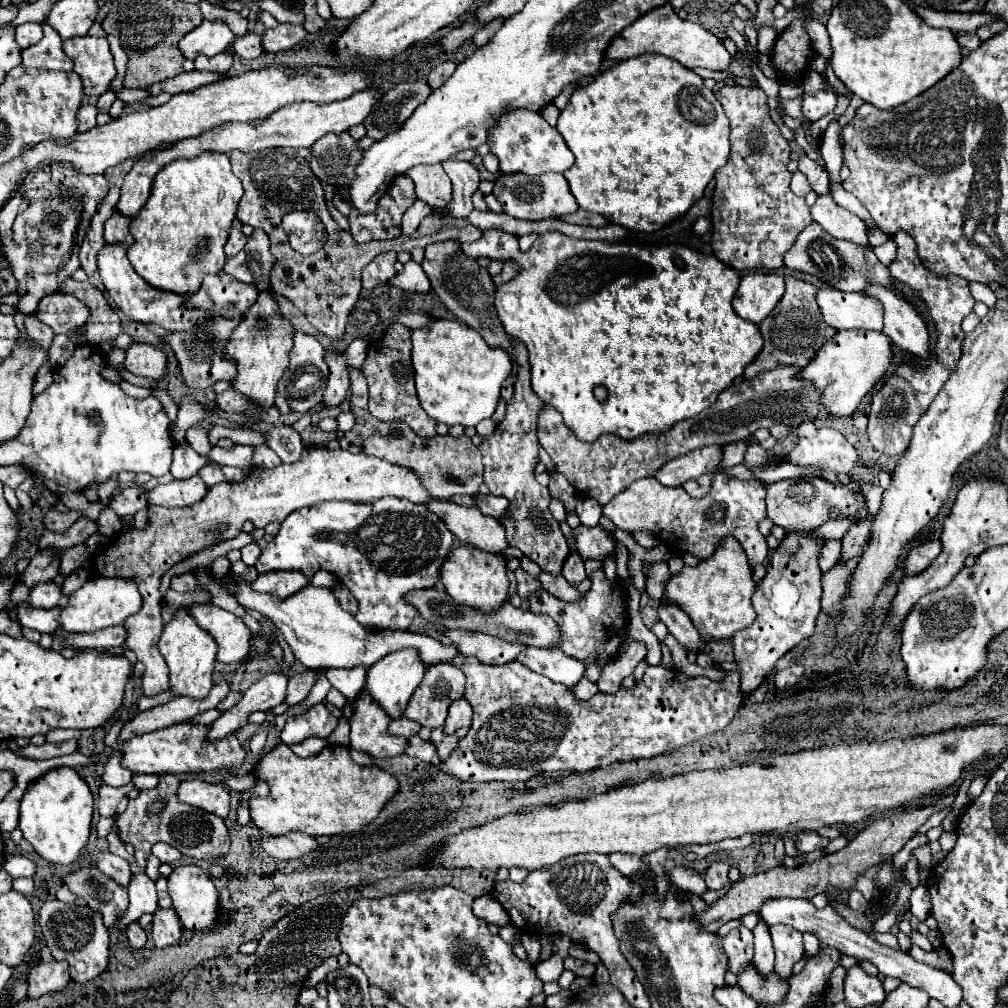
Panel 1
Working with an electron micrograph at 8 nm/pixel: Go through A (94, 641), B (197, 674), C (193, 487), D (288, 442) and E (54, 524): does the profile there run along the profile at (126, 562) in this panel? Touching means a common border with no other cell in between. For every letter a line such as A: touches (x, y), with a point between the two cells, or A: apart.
A: touches (127, 634)
B: touches (164, 657)
C: touches (180, 506)
D: touches (297, 460)
E: apart

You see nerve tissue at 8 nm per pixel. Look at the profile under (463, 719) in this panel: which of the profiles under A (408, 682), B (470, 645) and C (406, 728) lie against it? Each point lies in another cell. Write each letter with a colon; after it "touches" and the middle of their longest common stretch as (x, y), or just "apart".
A: apart
B: apart
C: apart

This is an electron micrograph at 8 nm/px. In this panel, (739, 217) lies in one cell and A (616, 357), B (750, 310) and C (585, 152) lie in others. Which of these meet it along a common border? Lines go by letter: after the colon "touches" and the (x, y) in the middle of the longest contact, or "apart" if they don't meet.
A: touches (726, 263)
B: touches (759, 270)
C: touches (729, 132)

